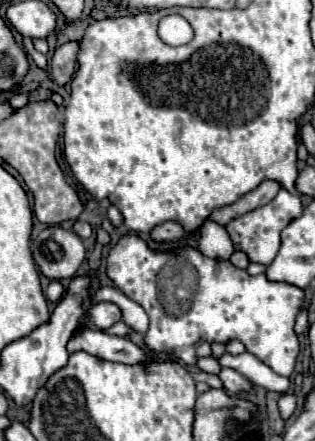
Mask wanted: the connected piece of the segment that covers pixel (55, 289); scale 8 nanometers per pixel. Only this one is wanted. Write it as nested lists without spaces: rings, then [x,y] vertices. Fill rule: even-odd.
[[[51,281],[45,290],[46,298],[55,304],[58,303],[58,301],[60,301],[64,293],[65,289],[59,281]]]

